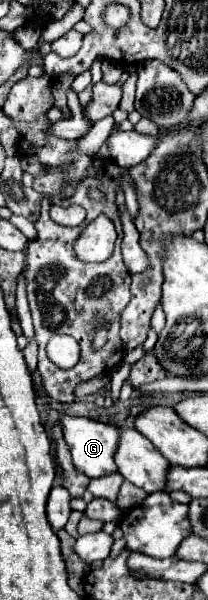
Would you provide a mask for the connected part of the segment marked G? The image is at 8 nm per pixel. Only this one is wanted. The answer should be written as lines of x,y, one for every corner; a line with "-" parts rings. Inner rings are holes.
62,415
60,425
64,431
64,441
68,443
68,449
72,453
72,463
80,473
88,475
90,479
96,479
116,471
114,451
118,445
118,431
114,425
106,425
88,417
70,417
70,415

